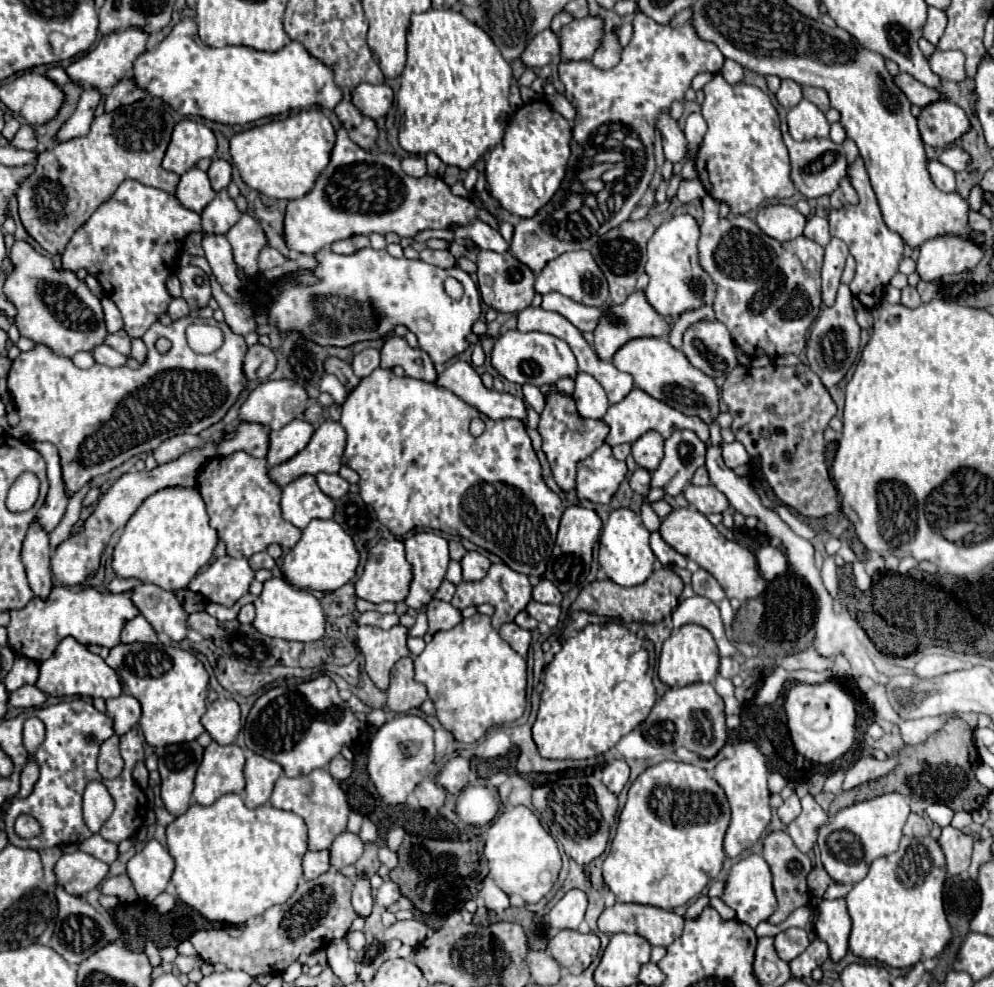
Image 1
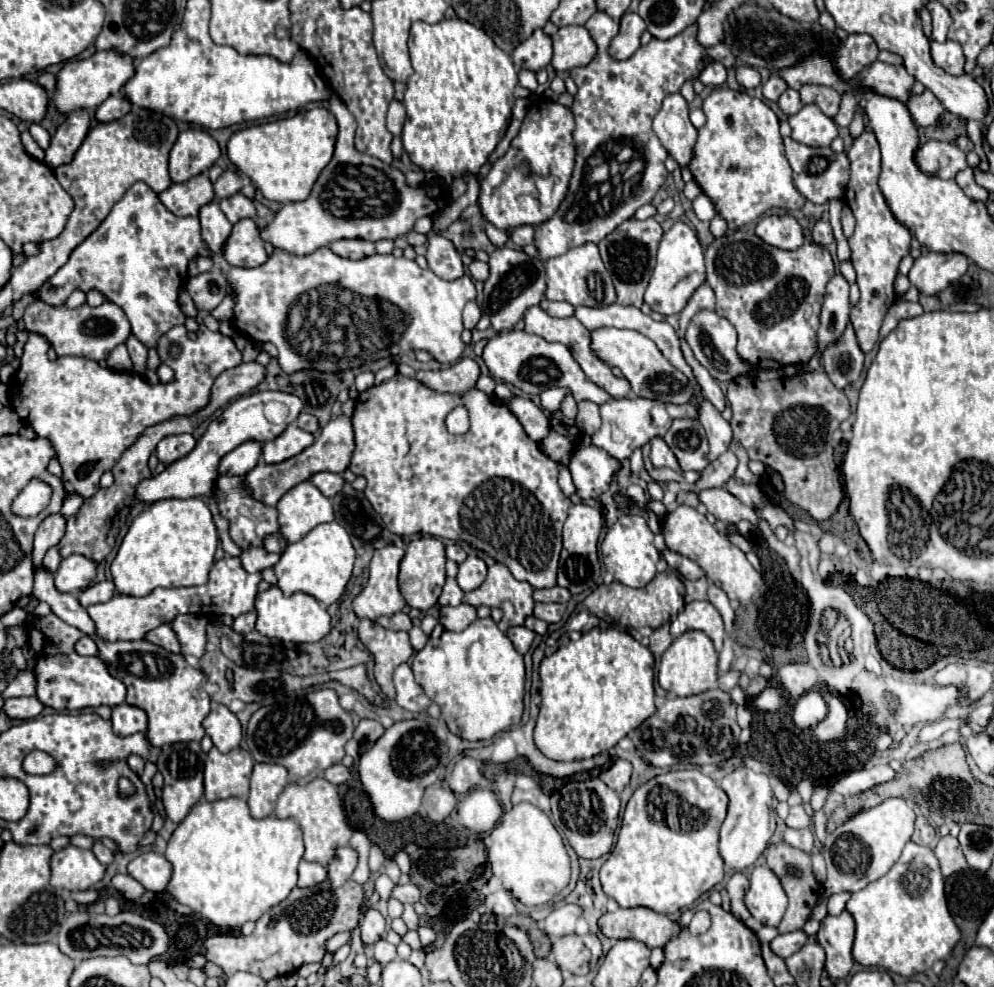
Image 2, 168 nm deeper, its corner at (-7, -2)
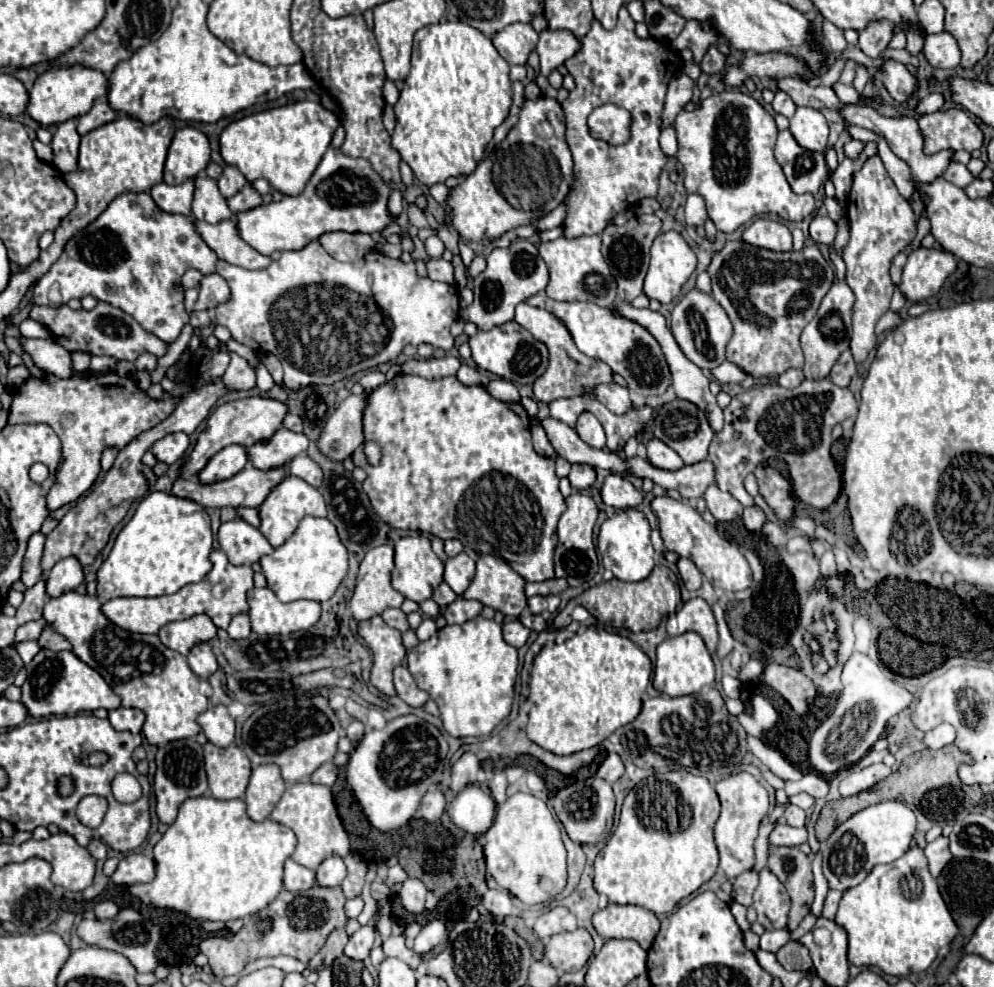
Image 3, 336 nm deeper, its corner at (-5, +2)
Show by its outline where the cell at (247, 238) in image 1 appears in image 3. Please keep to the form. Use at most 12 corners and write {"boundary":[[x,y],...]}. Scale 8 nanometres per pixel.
{"boundary":[[235,219],[195,221],[201,239],[231,265],[265,269],[271,257],[239,237]]}

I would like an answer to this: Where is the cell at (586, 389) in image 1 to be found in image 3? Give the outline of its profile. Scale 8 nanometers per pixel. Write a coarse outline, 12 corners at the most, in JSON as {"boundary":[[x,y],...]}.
{"boundary":[[591,413],[577,419],[575,431],[587,445],[605,449],[605,431]]}

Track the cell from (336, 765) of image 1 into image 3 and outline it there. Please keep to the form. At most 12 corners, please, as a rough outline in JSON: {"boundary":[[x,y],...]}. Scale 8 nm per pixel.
{"boundary":[[323,763],[313,775],[311,783],[331,787],[337,779],[337,767]]}

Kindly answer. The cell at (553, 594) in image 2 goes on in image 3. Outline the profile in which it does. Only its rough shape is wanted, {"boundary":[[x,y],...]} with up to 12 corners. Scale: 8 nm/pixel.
{"boundary":[[565,579],[527,583],[525,595],[559,595],[567,589]]}

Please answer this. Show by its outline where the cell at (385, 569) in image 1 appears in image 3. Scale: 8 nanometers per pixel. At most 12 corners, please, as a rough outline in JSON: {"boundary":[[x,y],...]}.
{"boundary":[[393,547],[367,551],[351,615],[367,621],[403,595],[391,587]]}

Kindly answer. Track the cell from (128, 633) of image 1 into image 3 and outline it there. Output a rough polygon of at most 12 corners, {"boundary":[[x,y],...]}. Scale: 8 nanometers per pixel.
{"boundary":[[207,615],[167,623],[161,643],[181,655],[215,639]]}

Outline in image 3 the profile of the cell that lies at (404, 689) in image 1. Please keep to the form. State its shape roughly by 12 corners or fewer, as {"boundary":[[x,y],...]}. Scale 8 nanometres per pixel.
{"boundary":[[395,667],[397,695],[411,707],[423,707],[429,699],[419,689],[407,667]]}

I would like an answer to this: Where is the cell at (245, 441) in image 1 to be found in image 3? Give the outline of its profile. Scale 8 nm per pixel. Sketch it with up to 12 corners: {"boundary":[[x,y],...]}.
{"boundary":[[229,445],[207,461],[201,485],[225,481],[247,465],[245,449]]}

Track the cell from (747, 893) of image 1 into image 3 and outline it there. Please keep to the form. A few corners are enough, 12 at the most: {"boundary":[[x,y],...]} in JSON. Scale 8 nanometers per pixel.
{"boundary":[[769,869],[753,895],[765,929],[787,929],[791,899]]}

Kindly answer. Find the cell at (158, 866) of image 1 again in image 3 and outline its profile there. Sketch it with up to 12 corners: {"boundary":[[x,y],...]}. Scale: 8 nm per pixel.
{"boundary":[[143,853],[119,861],[115,885],[155,879],[155,861]]}

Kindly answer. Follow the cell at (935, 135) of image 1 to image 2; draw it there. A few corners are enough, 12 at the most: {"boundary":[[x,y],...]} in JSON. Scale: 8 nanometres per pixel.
{"boundary":[[931,91],[907,107],[919,127],[939,127],[945,107]]}

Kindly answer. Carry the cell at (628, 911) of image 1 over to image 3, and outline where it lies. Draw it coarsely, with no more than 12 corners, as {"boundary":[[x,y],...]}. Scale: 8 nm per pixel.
{"boundary":[[609,903],[593,915],[605,941],[633,939],[647,951],[659,933],[655,913]]}

